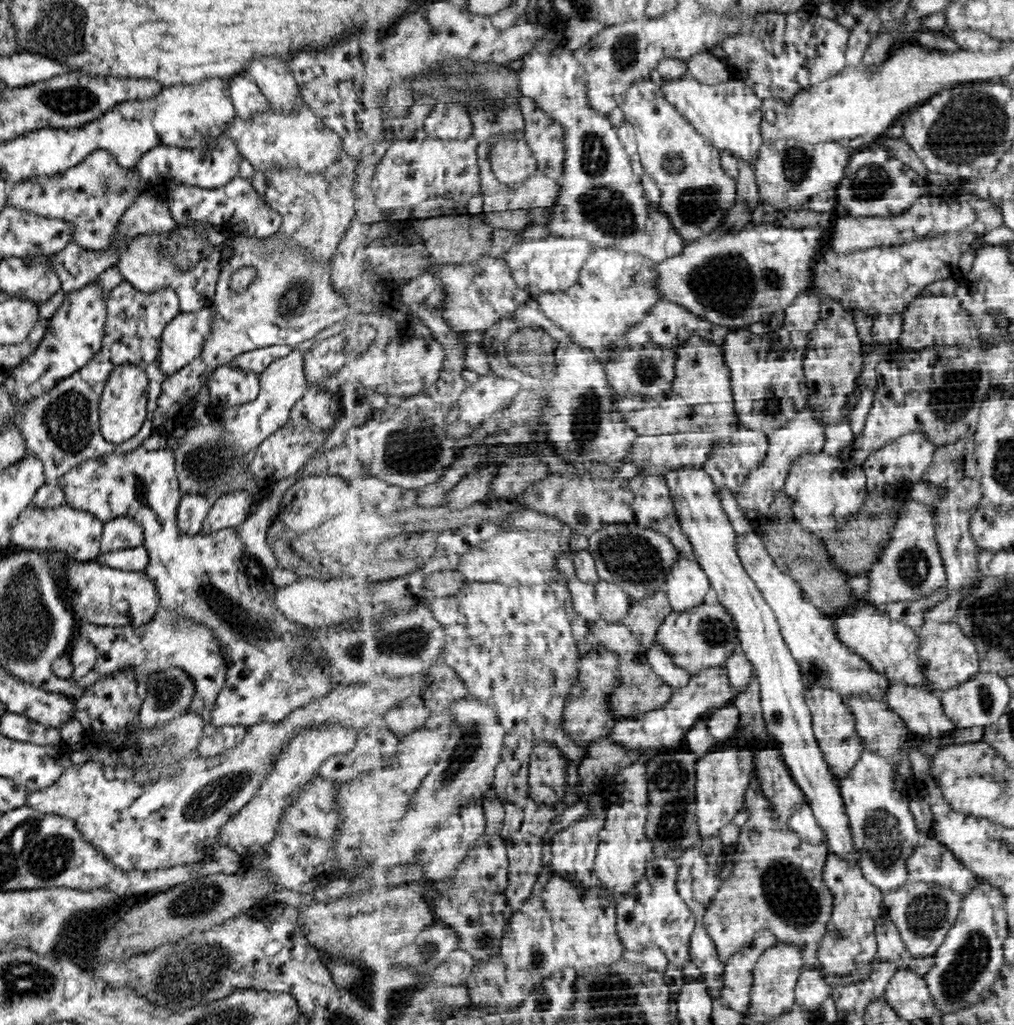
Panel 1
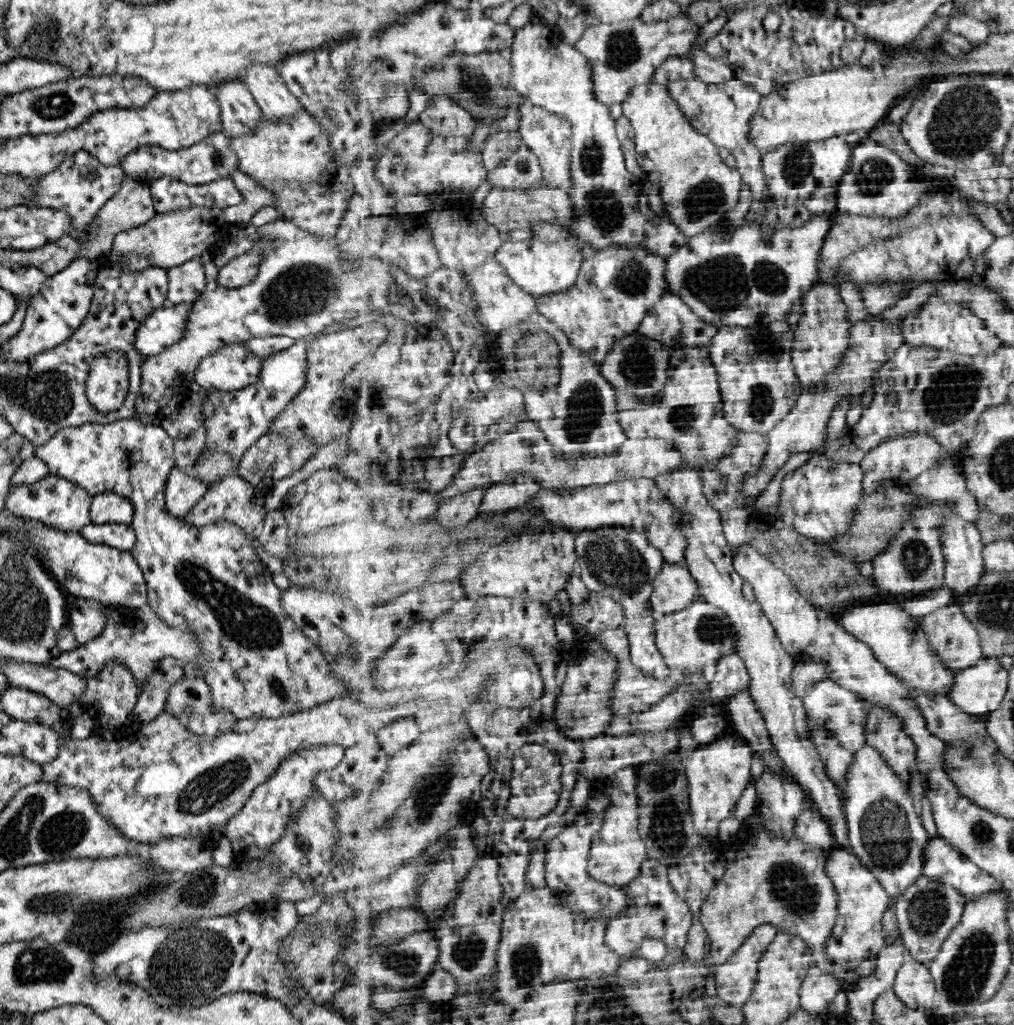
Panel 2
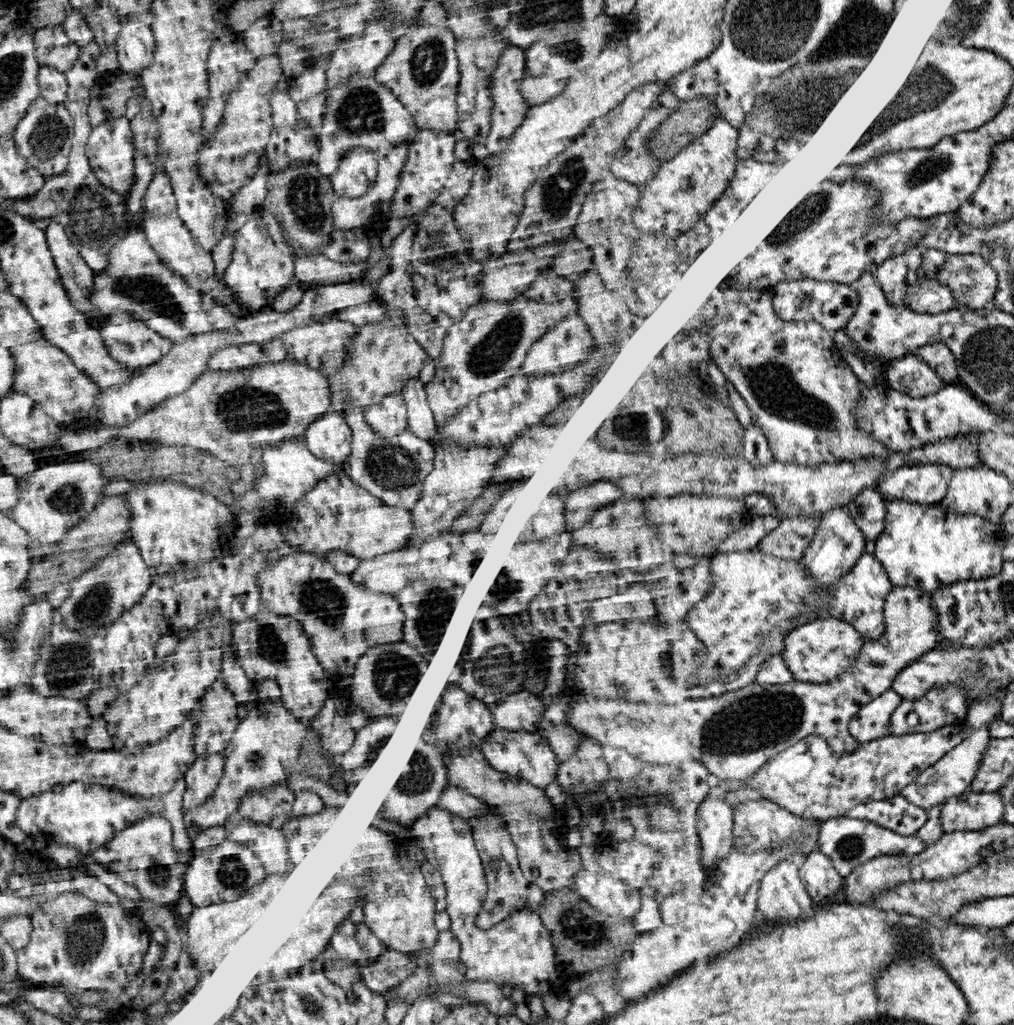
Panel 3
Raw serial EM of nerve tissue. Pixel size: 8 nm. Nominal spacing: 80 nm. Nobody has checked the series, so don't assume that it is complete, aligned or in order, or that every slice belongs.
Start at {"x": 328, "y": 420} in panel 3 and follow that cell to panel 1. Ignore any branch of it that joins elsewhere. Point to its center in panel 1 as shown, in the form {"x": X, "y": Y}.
{"x": 688, "y": 585}

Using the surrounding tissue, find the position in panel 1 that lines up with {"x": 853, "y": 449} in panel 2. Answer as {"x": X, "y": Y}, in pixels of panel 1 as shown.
{"x": 857, "y": 451}

